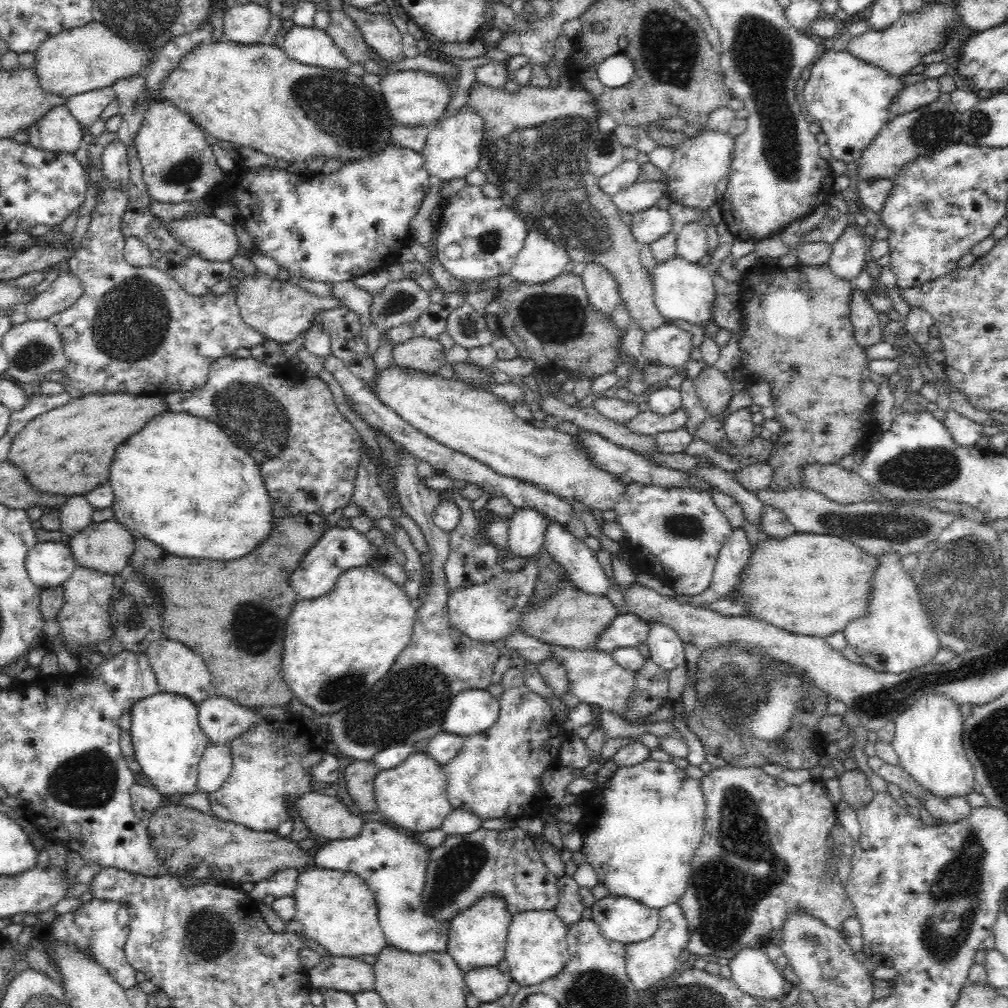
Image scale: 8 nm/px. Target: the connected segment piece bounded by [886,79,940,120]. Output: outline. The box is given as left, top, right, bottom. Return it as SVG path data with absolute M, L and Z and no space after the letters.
M924 79L902 88L896 96L892 96L892 100L888 100L888 120L930 104L939 93L937 79Z

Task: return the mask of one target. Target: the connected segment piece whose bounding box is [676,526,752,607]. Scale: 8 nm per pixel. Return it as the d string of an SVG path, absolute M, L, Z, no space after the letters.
M742 527L733 528L730 538L720 549L710 586L698 596L682 597L676 599L682 603L689 603L698 607L702 602L714 602L718 598L726 597L728 592L732 593L732 588L738 584L738 574L740 570L748 564L748 556L752 552L752 545L746 537Z

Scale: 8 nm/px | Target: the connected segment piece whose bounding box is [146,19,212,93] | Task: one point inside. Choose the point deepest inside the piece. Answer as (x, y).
(166, 58)

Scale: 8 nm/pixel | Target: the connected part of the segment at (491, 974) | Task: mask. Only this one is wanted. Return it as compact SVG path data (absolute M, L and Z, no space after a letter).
M497 967L472 969L463 975L467 990L482 1003L494 1002L508 992L510 977Z

